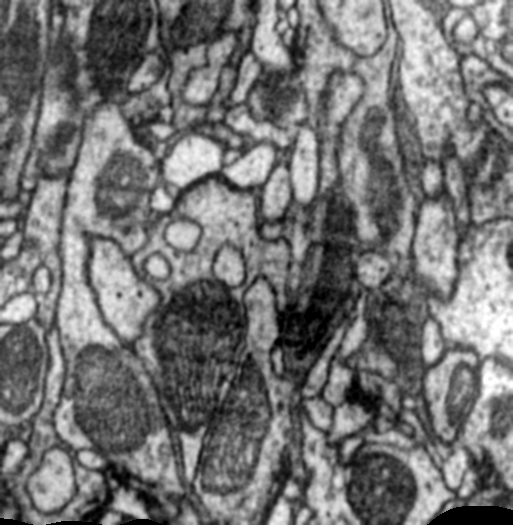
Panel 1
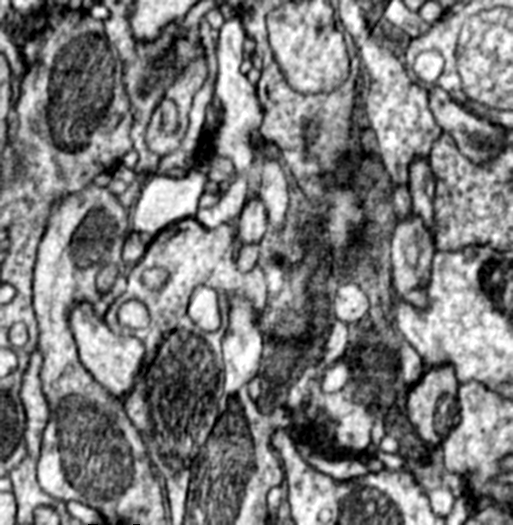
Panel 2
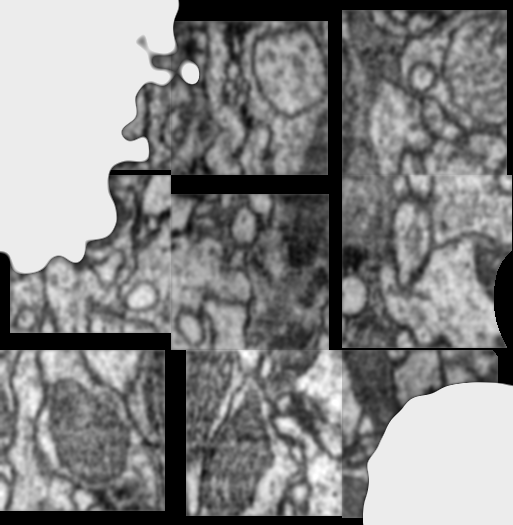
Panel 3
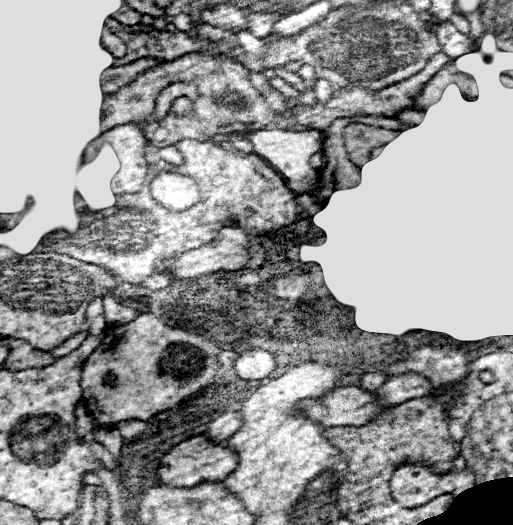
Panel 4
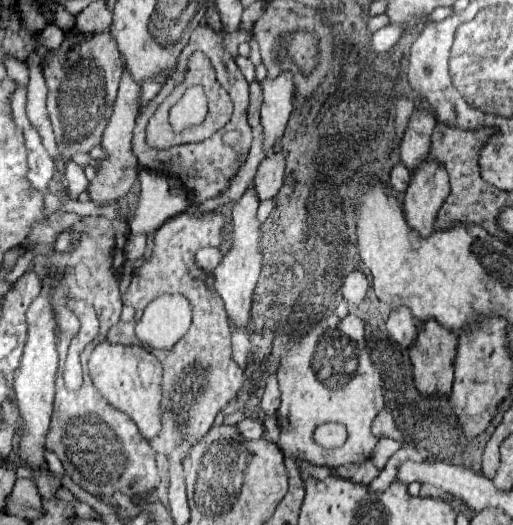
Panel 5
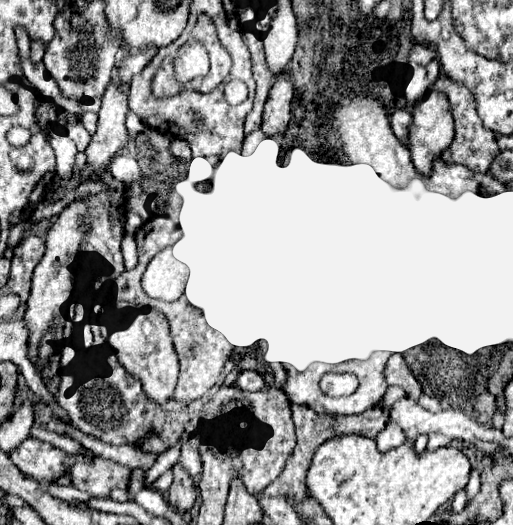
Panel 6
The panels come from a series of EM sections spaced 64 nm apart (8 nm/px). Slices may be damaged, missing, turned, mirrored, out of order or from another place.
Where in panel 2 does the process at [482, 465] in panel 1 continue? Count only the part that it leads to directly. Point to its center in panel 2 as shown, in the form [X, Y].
[491, 428]

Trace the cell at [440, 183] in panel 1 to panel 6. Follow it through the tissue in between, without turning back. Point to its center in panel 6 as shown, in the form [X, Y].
[401, 119]

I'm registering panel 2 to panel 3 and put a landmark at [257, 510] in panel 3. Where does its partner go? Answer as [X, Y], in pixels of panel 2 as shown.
[243, 520]

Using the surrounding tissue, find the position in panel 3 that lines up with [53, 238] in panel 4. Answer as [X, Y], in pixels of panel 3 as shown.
[192, 442]

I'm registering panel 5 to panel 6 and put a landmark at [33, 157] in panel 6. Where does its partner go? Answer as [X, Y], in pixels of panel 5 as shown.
[29, 201]

